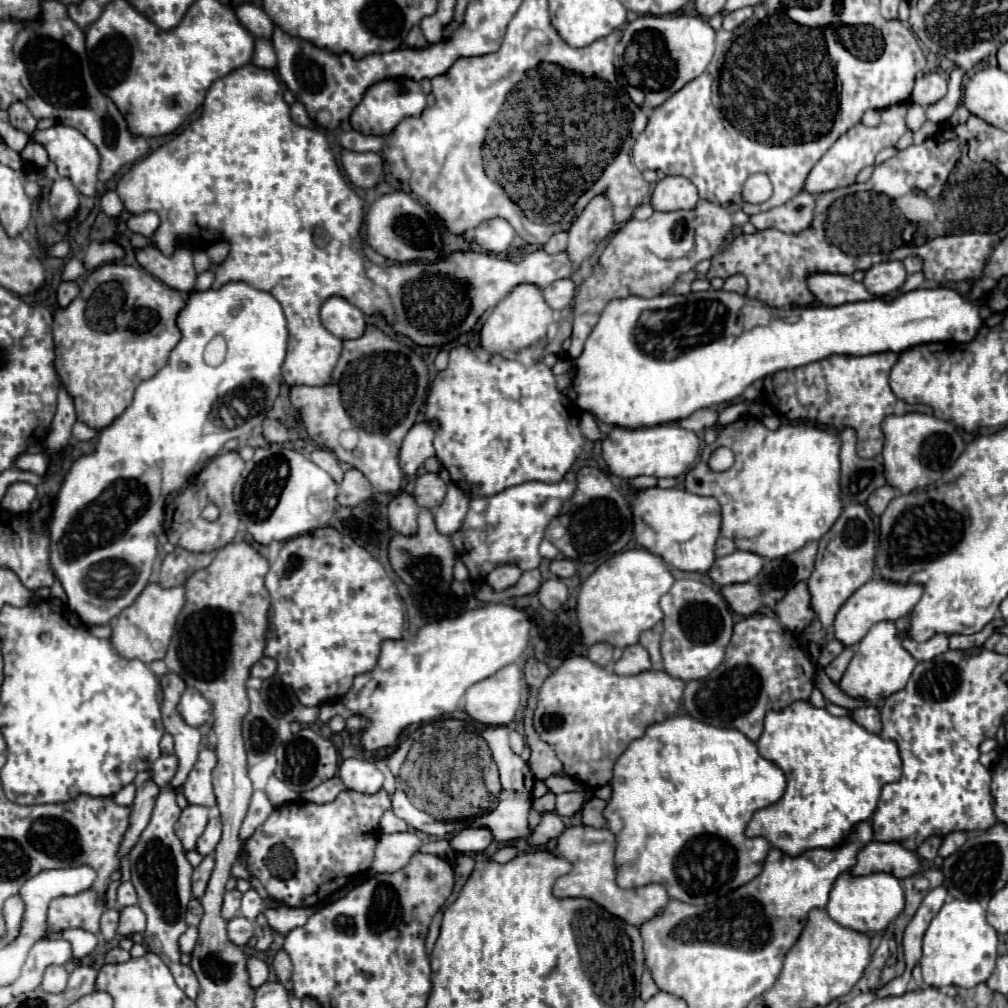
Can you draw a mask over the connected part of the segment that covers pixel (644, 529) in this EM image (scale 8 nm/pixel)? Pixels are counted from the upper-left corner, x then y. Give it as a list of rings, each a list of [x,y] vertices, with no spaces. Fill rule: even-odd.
[[[681,488],[639,490],[633,502],[635,540],[657,552],[667,564],[683,572],[707,574],[715,562],[715,542],[721,534],[721,506],[715,498],[697,496]]]

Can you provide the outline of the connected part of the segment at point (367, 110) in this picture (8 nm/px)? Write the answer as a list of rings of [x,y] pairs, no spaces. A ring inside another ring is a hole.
[[[389,78],[389,80],[381,80],[375,82],[373,86],[369,86],[363,94],[363,100],[355,106],[355,110],[349,116],[349,122],[355,130],[365,132],[365,134],[389,134],[395,124],[399,124],[403,120],[403,116],[419,116],[421,110],[425,108],[425,94],[421,92],[421,84],[413,78]]]

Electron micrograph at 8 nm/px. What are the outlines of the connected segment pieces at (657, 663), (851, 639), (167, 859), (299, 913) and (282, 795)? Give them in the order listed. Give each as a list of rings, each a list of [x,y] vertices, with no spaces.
[[[659,622],[657,626],[653,626],[651,630],[645,630],[639,638],[639,642],[647,648],[653,668],[661,668],[661,652],[659,652],[659,640],[661,640],[661,632],[663,632],[663,624]]]
[[[873,578],[867,584],[863,584],[839,610],[833,630],[835,630],[835,638],[841,640],[845,646],[855,646],[861,642],[861,638],[869,632],[871,626],[875,626],[877,622],[883,620],[899,620],[903,616],[907,616],[915,604],[921,600],[923,596],[923,584],[901,584],[901,582],[893,582],[893,580],[885,580],[885,578]]]
[[[167,786],[159,792],[157,796],[157,804],[151,816],[151,822],[147,824],[145,832],[141,832],[139,842],[133,846],[131,850],[131,882],[137,888],[139,894],[139,906],[147,916],[147,930],[145,936],[147,938],[155,938],[159,944],[159,956],[161,960],[169,966],[177,986],[191,998],[197,998],[199,992],[199,984],[197,978],[193,976],[193,970],[189,966],[179,964],[179,946],[177,940],[179,936],[187,930],[185,924],[185,910],[187,904],[191,900],[191,874],[193,874],[193,866],[187,862],[185,858],[185,850],[179,842],[179,838],[175,836],[175,824],[179,820],[181,808],[175,802],[179,790]]]
[[[277,904],[275,908],[265,908],[265,916],[269,920],[269,926],[273,932],[279,932],[279,934],[287,934],[291,932],[293,928],[301,926],[307,922],[307,918],[315,912],[315,908],[289,908],[289,906],[281,906]]]
[[[275,776],[269,778],[269,782],[265,786],[265,792],[267,792],[269,800],[273,800],[275,806],[287,804],[287,802],[295,802],[299,798],[299,792],[293,792],[287,784],[283,784],[281,780],[277,780]]]

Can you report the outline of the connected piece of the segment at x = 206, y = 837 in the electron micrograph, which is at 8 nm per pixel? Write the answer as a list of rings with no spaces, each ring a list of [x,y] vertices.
[[[219,818],[209,820],[205,832],[203,832],[203,834],[199,836],[199,840],[197,840],[195,850],[197,850],[201,856],[207,856],[207,854],[211,854],[211,852],[215,850],[219,838],[221,838],[221,820],[219,820]]]

